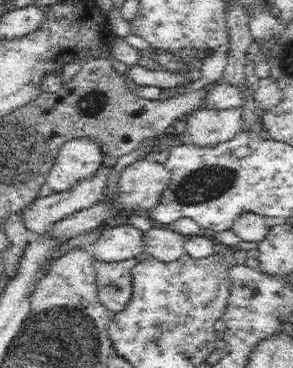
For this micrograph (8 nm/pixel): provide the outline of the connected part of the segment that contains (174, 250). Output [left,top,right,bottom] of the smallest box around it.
[143,226,188,262]

